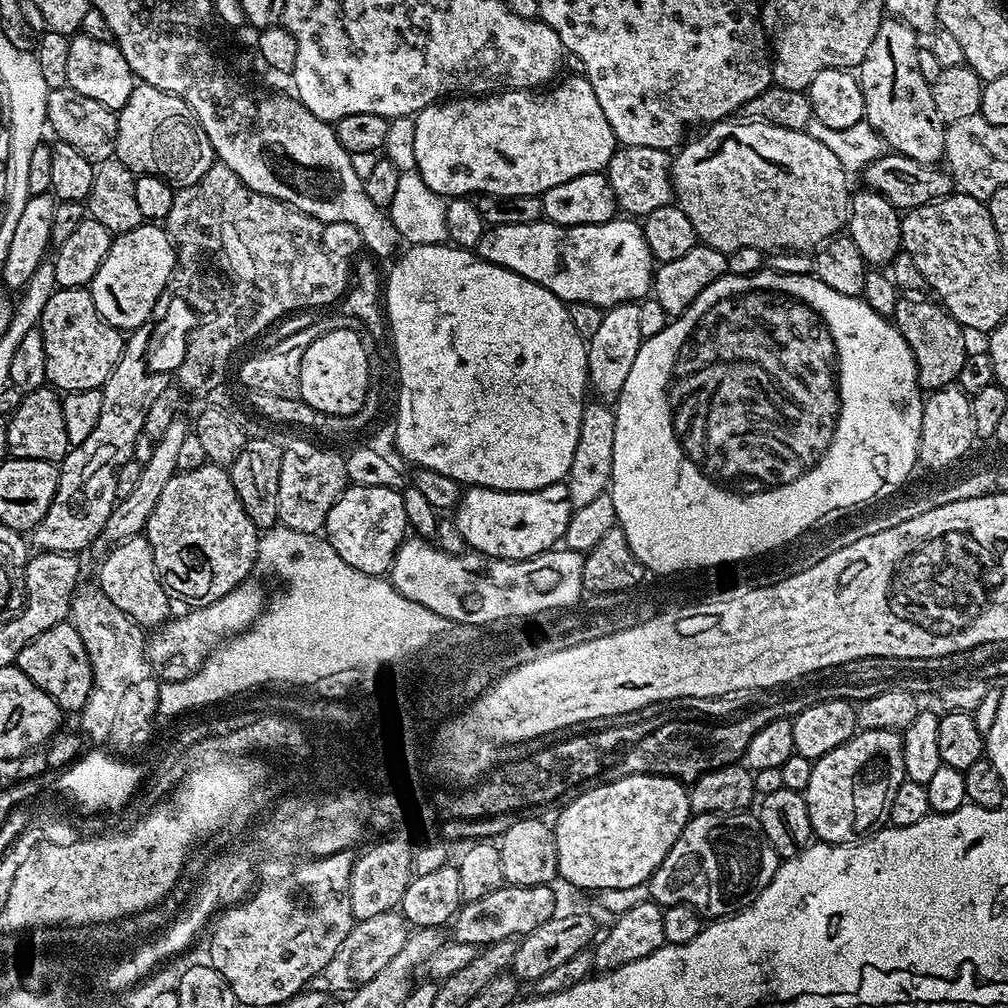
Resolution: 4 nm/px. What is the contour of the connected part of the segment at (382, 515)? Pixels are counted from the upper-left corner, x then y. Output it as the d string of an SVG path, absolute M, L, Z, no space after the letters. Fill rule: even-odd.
M352 484L344 489L338 502L330 506L322 532L341 565L366 576L380 578L391 573L396 551L410 532L403 506L403 491L386 486Z

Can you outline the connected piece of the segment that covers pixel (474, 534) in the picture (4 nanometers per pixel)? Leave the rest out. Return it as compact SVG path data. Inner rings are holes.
M567 483L551 484L533 492L503 492L497 488L469 487L454 509L454 521L467 547L484 556L499 560L529 560L543 552L551 552L563 541L566 526L574 509L568 497Z

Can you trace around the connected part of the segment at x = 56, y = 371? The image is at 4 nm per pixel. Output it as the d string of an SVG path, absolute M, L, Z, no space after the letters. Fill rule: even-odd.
M87 287L57 288L42 310L38 325L46 346L46 381L61 393L103 389L114 366L120 361L126 343L121 329L110 326L98 314Z

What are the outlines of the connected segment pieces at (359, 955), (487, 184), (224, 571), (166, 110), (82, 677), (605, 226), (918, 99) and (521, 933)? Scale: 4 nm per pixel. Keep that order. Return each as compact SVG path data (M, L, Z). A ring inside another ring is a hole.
M393 910L377 917L357 921L343 940L330 962L310 980L307 985L309 991L319 990L329 996L350 994L374 978L391 958L402 950L408 940L410 926L403 913ZM344 992L343 994L340 994Z
M572 74L557 86L553 92L548 90L505 90L495 94L484 94L479 98L448 98L443 102L428 104L417 112L414 119L414 158L416 159L416 171L420 173L422 182L430 186L445 198L458 196L471 197L472 192L484 192L488 196L517 196L518 194L530 194L540 196L550 186L558 186L558 182L570 182L570 178L578 178L578 174L590 174L591 172L604 172L607 169L610 158L615 154L618 141L610 122L606 122L606 114L602 114L602 106L598 106L598 98L594 98L594 90L590 86L588 77L583 74Z
M207 463L198 466L198 470L176 472L158 497L157 505L149 516L146 535L154 554L156 573L164 581L164 587L169 593L176 595L177 592L201 605L212 604L230 594L251 577L248 575L252 567L255 569L258 564L258 529L254 522L250 522L250 514L242 510L242 502L238 502L229 469L219 464Z
M143 82L137 83L126 106L118 110L118 138L115 159L121 160L130 171L142 176L157 176L168 181L173 189L194 186L210 166L217 163L216 151L206 138L206 130L198 118L178 98Z
M65 622L58 626L50 626L46 634L38 634L30 646L22 649L18 654L15 667L26 674L36 686L42 689L60 707L61 713L79 713L88 696L92 693L92 663L88 657L88 647L82 642L78 630L71 622Z
M613 218L601 224L579 224L569 228L547 222L492 226L480 240L478 255L482 260L508 268L530 282L542 285L559 300L590 302L605 310L616 304L631 304L645 299L649 295L654 275L654 261L650 246L646 246L643 227L632 218Z
M886 18L870 42L868 56L860 64L858 79L864 99L864 119L893 153L933 166L944 159L945 123L934 110L932 85L918 71L917 33L903 21Z
M510 884L494 890L494 894L486 894L486 898L469 900L451 921L451 939L473 946L487 946L499 940L523 938L538 926L542 926L542 922L557 915L554 889L552 884L539 884L538 886Z

